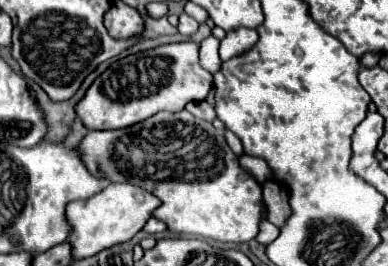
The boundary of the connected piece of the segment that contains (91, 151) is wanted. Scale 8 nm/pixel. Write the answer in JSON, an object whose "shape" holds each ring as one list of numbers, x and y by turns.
{"shape":[[188,111,180,113,166,113,152,115,152,119,140,121,126,129,116,131,90,131,82,143,78,145,82,151,82,159,92,173,102,171,108,181,116,183,136,183,142,189,154,193,162,199,160,209,154,211,154,217,168,225,172,233,184,235,198,235,206,239,214,239,220,243,244,243,252,241,258,235,258,225,266,215,264,197,262,197,262,183,258,183,234,157,232,149,224,141,224,133,214,129,212,123,204,123,196,119]]}

